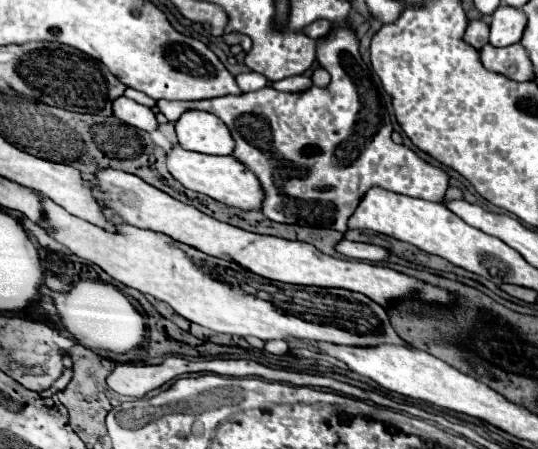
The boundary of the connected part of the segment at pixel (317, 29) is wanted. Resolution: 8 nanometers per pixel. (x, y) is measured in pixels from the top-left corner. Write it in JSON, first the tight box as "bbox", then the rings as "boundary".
{"bbox":[305,19,331,40],"boundary":[[[324,19],[317,20],[311,26],[307,26],[305,32],[307,32],[307,36],[311,36],[311,38],[317,40],[317,38],[321,38],[321,36],[325,36],[325,34],[331,32],[331,22],[327,22]]]}

